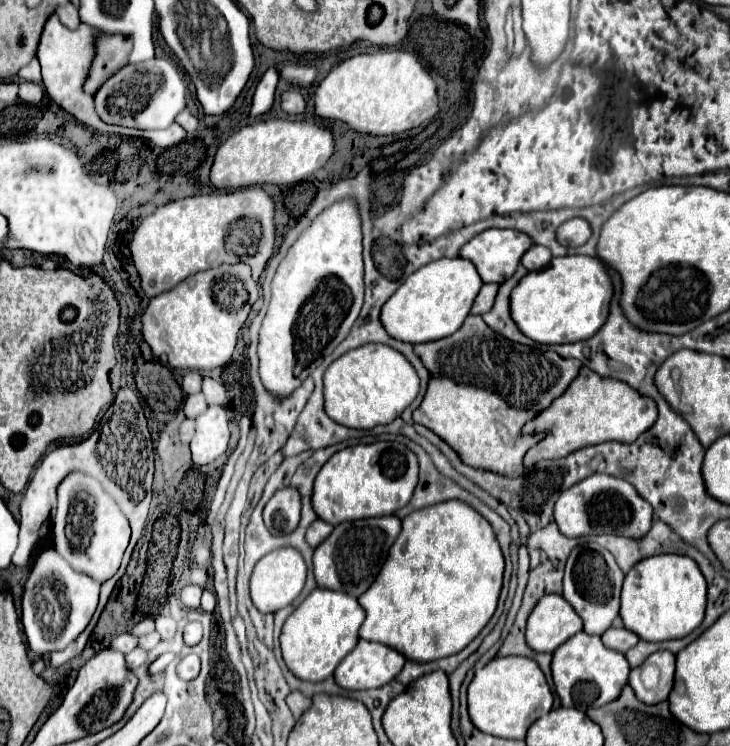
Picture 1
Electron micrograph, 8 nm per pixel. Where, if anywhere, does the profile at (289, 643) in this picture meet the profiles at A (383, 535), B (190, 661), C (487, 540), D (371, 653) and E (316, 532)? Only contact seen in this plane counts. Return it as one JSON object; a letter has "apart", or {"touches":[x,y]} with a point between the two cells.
{"A":{"touches":[338,590]},"B":"apart","C":{"touches":[365,616]},"D":{"touches":[346,656]},"E":"apart"}

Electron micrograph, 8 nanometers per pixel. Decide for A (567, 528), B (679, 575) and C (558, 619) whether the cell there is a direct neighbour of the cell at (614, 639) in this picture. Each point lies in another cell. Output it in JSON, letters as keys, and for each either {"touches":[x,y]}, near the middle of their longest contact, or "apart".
{"A":"apart","B":{"touches":[633,632]},"C":"apart"}

